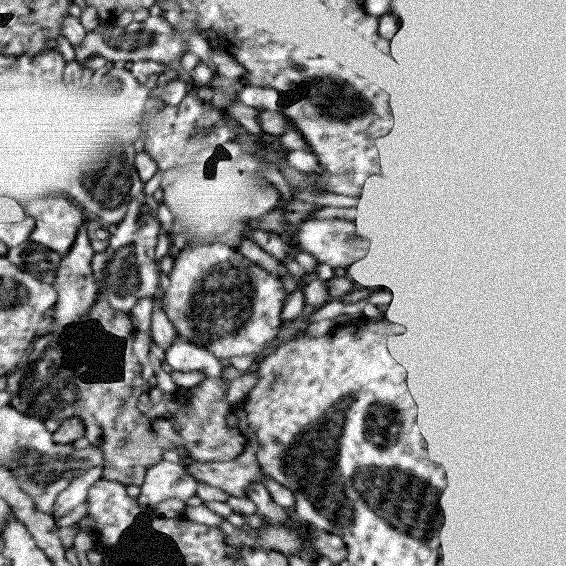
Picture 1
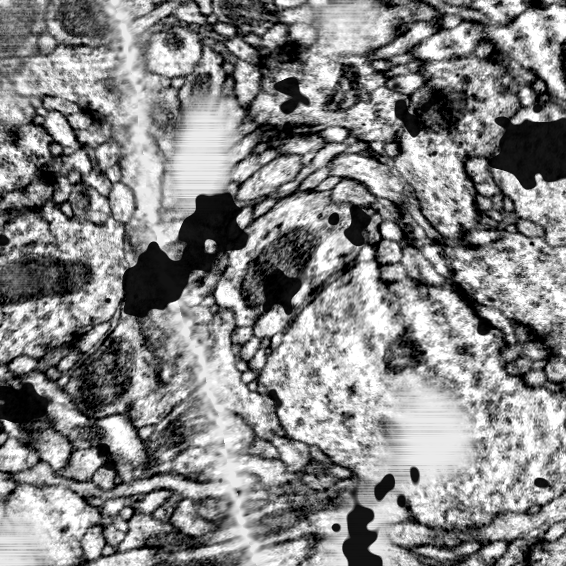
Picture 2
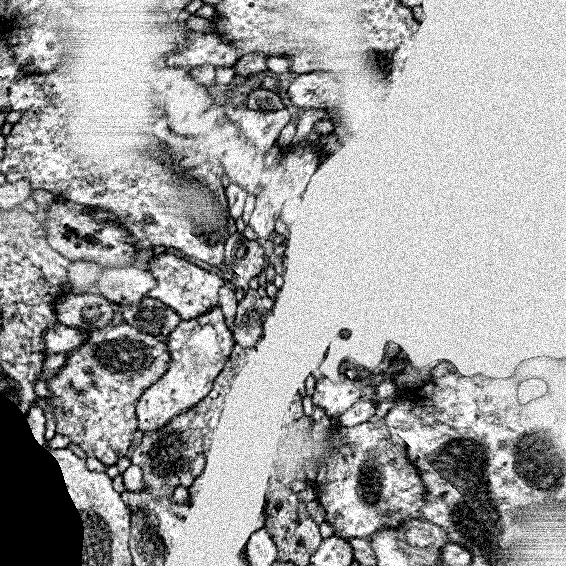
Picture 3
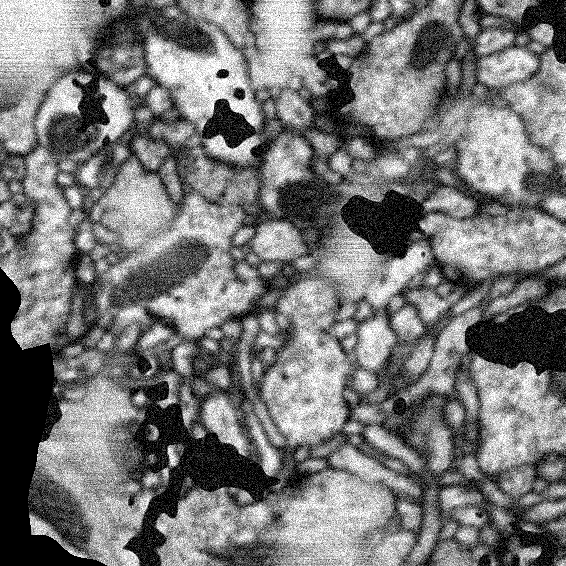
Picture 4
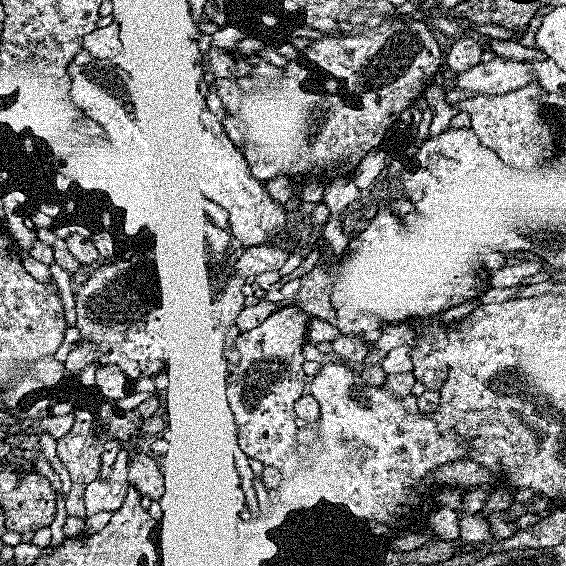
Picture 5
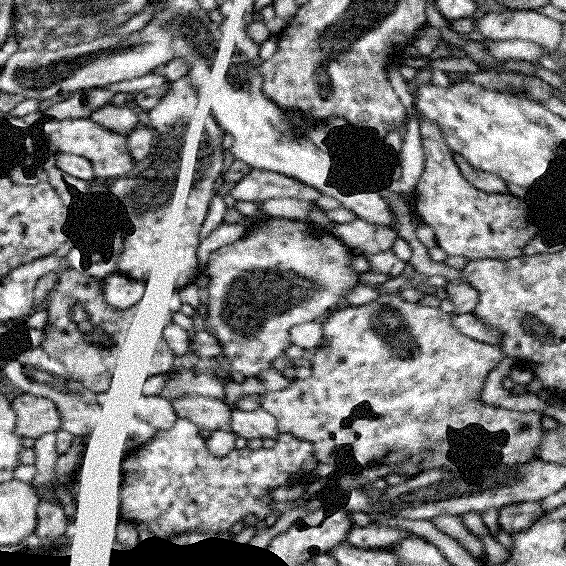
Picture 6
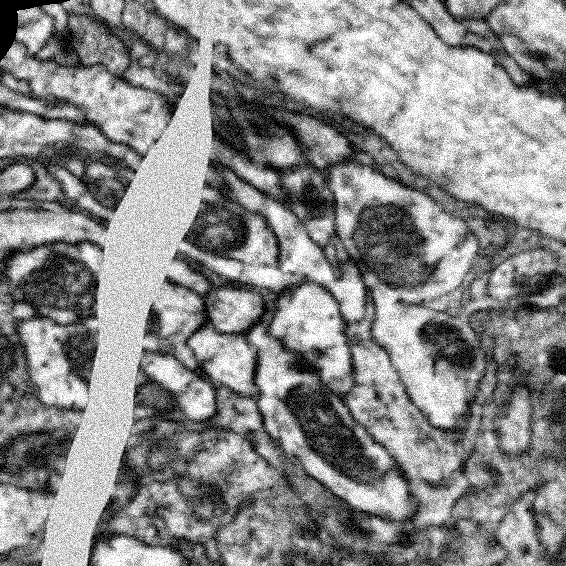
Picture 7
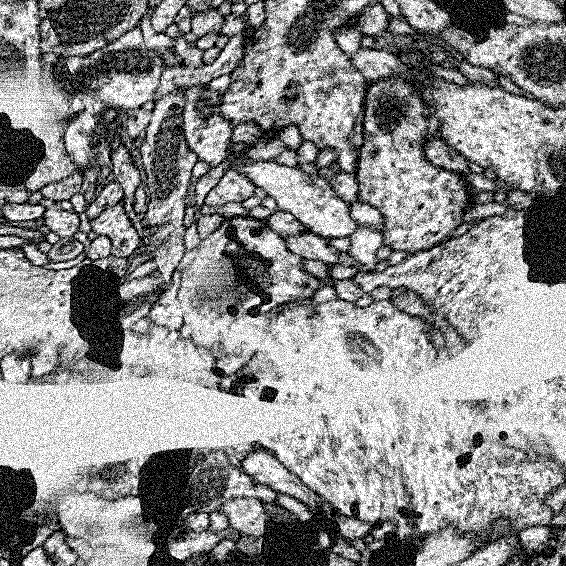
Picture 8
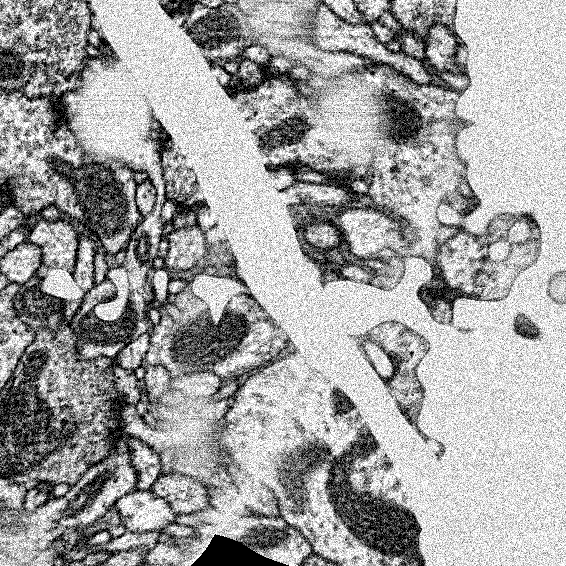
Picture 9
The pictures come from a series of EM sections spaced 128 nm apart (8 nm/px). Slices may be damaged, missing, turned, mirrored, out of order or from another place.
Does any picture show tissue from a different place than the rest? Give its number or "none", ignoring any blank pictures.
7

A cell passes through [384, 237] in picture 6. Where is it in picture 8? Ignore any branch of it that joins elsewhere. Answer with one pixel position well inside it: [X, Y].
[284, 225]

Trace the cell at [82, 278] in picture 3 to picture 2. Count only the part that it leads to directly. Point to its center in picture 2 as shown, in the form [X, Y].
[108, 154]

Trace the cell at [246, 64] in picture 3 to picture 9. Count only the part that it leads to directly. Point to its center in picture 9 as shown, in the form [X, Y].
[256, 53]

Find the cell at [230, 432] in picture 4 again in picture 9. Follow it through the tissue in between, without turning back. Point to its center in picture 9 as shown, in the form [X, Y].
[186, 495]

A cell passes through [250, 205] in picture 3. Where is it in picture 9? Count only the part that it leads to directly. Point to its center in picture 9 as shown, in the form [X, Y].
[183, 218]

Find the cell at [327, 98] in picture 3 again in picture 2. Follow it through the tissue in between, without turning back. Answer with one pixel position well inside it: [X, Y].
[405, 84]

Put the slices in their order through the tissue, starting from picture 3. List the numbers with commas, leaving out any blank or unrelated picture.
3, 1, 9, 2, 8, 6, 5, 4

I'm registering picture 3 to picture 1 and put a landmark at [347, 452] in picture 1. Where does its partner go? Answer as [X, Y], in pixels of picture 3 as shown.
[493, 481]

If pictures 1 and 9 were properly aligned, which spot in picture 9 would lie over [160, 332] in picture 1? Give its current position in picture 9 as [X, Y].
[151, 362]

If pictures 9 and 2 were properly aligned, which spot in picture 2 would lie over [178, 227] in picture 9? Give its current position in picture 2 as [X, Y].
[268, 157]

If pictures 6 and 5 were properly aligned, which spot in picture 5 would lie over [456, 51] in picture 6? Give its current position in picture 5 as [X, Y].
[454, 108]

